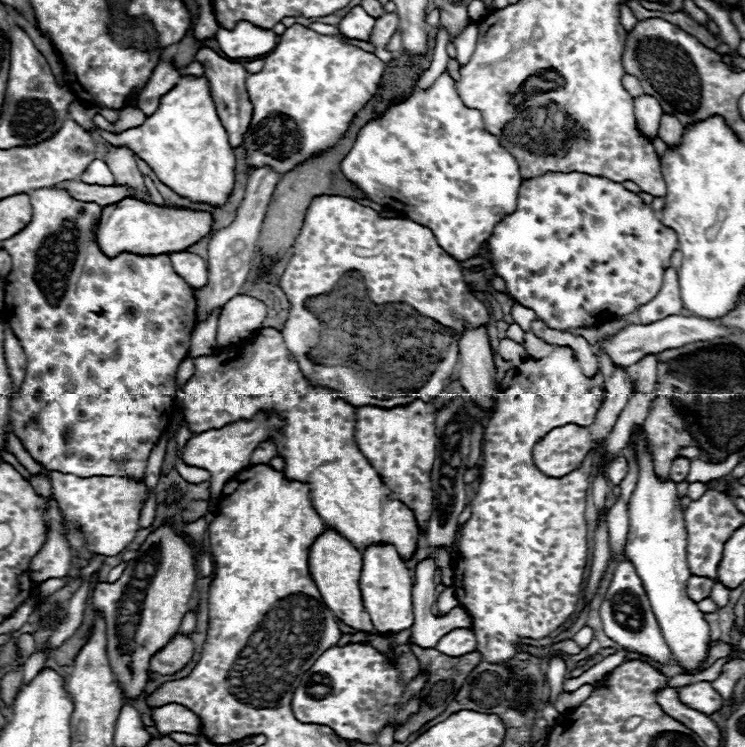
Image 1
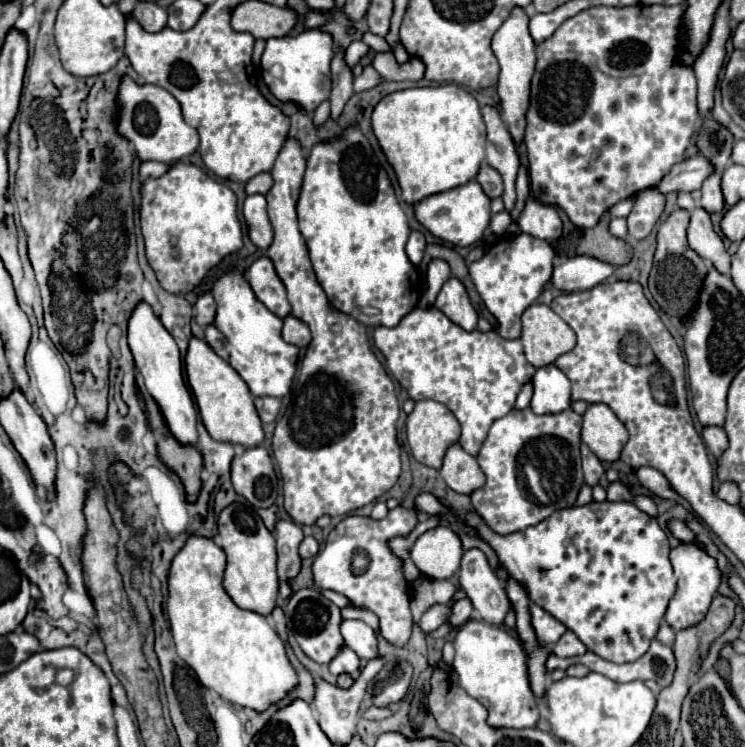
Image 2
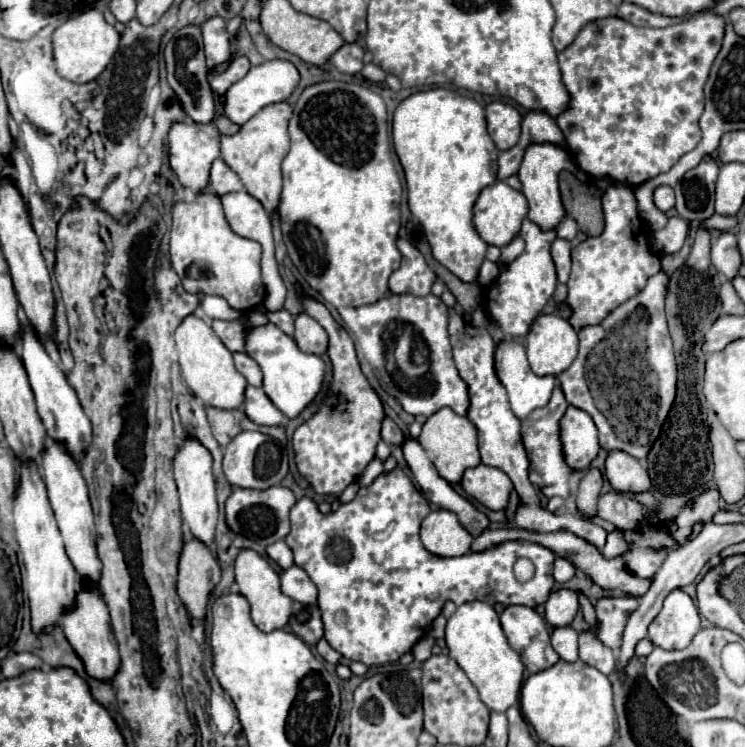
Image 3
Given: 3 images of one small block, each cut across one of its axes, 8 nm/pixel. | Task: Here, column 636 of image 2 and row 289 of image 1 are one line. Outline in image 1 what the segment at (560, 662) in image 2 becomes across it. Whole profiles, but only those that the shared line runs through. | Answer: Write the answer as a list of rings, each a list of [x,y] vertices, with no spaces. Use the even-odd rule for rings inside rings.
[[[668,268],[664,272],[660,292],[648,304],[642,304],[638,312],[640,312],[642,324],[652,324],[666,316],[682,314],[682,296],[680,296],[680,286],[678,286],[678,274],[674,268]]]

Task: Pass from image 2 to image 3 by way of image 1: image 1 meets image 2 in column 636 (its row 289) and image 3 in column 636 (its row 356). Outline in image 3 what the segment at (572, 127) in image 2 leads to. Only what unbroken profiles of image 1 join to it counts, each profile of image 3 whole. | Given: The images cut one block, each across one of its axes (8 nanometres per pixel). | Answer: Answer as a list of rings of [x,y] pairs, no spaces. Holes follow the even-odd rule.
[[[706,10],[706,12],[700,12],[696,16],[690,16],[678,24],[672,24],[672,26],[666,26],[666,28],[640,28],[640,26],[634,26],[634,24],[628,24],[626,20],[622,18],[602,18],[602,20],[596,20],[596,22],[590,22],[586,24],[580,34],[576,36],[576,40],[564,50],[558,54],[558,62],[560,62],[560,70],[562,70],[562,78],[564,78],[564,86],[570,94],[570,106],[566,112],[562,112],[558,118],[556,118],[556,124],[560,126],[560,130],[564,132],[566,136],[566,146],[568,146],[568,152],[570,156],[574,158],[574,162],[590,176],[594,178],[602,178],[602,176],[608,176],[612,178],[614,182],[618,184],[632,184],[632,188],[636,188],[638,184],[644,184],[648,182],[650,178],[662,174],[662,172],[668,172],[680,156],[684,156],[686,152],[694,150],[696,144],[700,142],[700,126],[698,126],[698,120],[700,120],[700,114],[704,110],[704,84],[708,80],[708,72],[710,72],[710,66],[712,66],[712,60],[716,58],[716,54],[720,52],[720,44],[722,44],[722,38],[724,38],[724,28],[726,28],[726,18],[720,16],[720,14],[714,14],[712,10]]]

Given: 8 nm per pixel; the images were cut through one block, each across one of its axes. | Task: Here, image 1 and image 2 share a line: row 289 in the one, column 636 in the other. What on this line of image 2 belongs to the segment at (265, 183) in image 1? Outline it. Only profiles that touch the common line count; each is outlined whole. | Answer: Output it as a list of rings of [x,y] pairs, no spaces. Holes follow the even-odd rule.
[[[656,190],[638,192],[634,210],[628,216],[628,238],[644,240],[664,210],[664,194]]]

